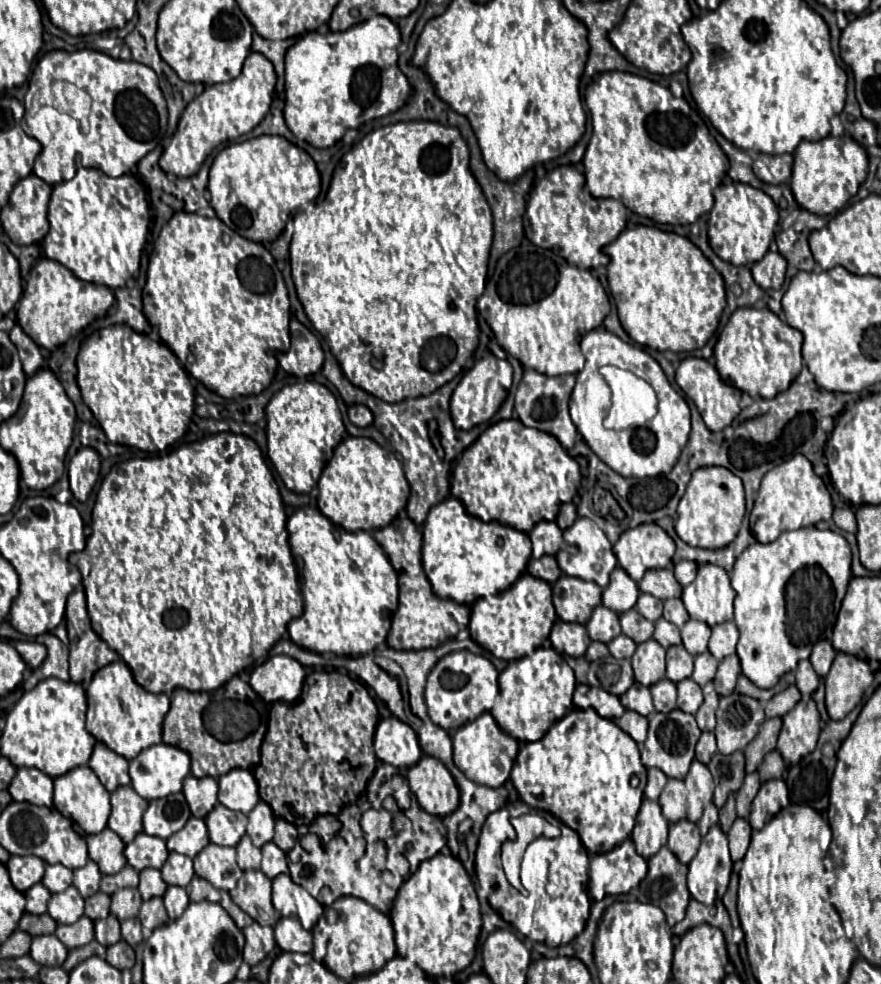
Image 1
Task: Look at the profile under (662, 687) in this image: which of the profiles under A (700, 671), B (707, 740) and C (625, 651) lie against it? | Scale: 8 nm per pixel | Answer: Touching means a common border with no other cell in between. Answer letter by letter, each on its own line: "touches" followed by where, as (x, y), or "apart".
A: apart
B: apart
C: apart

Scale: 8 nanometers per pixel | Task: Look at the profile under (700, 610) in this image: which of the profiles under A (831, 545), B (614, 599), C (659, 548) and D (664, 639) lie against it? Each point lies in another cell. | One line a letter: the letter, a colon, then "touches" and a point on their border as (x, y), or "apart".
A: touches (734, 596)
B: apart
C: apart
D: apart

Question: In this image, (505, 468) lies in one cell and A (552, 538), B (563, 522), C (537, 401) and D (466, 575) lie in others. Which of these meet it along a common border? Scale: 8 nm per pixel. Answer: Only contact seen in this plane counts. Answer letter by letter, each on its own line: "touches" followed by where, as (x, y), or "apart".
A: touches (537, 524)
B: touches (560, 506)
C: touches (541, 431)
D: touches (488, 521)

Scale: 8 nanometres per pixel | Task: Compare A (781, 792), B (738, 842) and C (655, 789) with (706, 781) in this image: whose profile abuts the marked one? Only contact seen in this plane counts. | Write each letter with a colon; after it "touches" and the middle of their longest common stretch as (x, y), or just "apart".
A: apart
B: apart
C: apart

